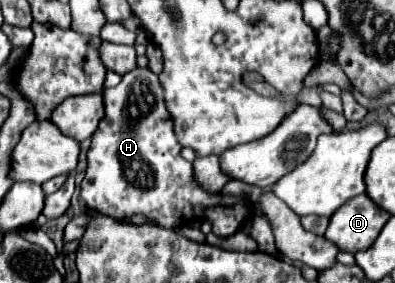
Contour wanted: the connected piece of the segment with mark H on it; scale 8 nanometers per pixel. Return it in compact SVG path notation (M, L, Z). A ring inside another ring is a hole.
M137 67L123 75L123 81L103 91L105 117L101 119L97 131L91 137L91 147L87 151L87 173L81 183L81 203L89 209L97 209L113 219L127 221L135 215L143 215L153 225L161 225L163 229L177 229L197 219L207 219L213 225L213 233L217 237L231 237L253 217L253 203L249 199L241 199L235 195L215 193L201 187L195 179L193 163L181 157L181 145L177 143L173 131L173 117L165 107L165 91L161 91L159 75L155 75L149 67Z

